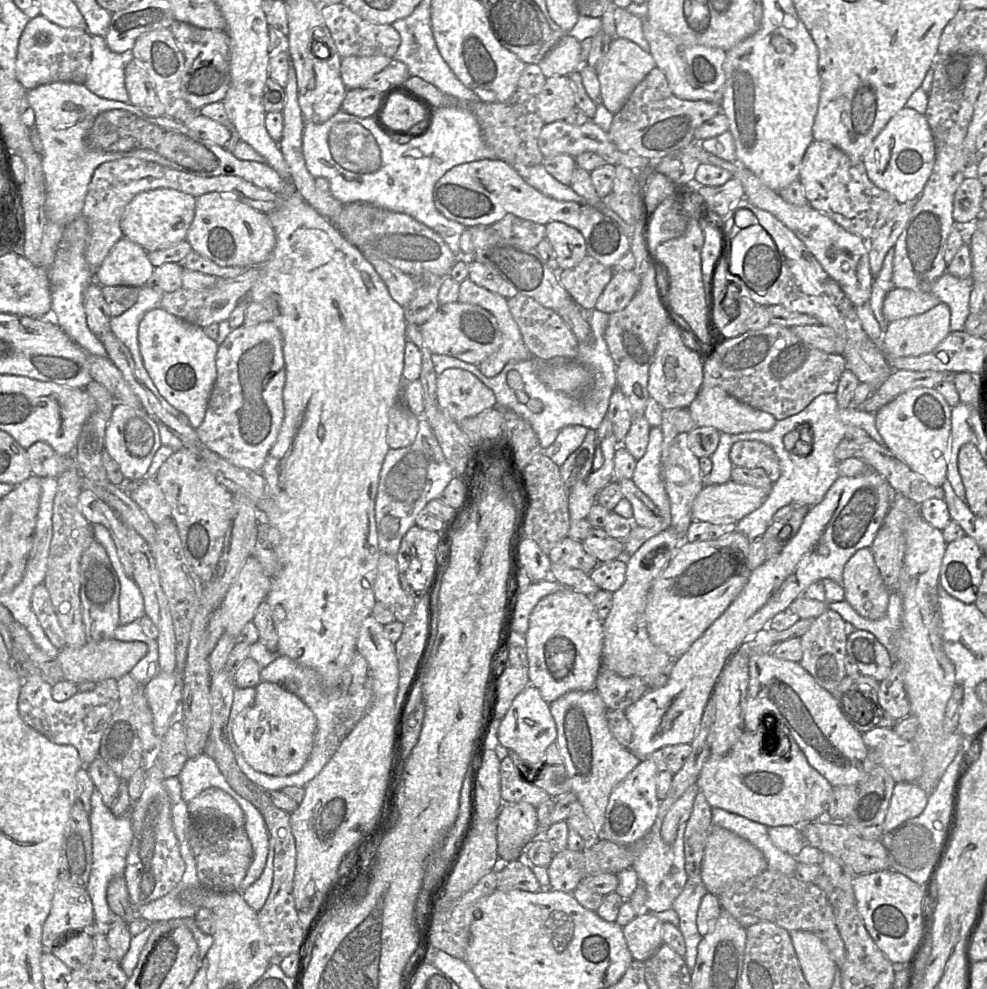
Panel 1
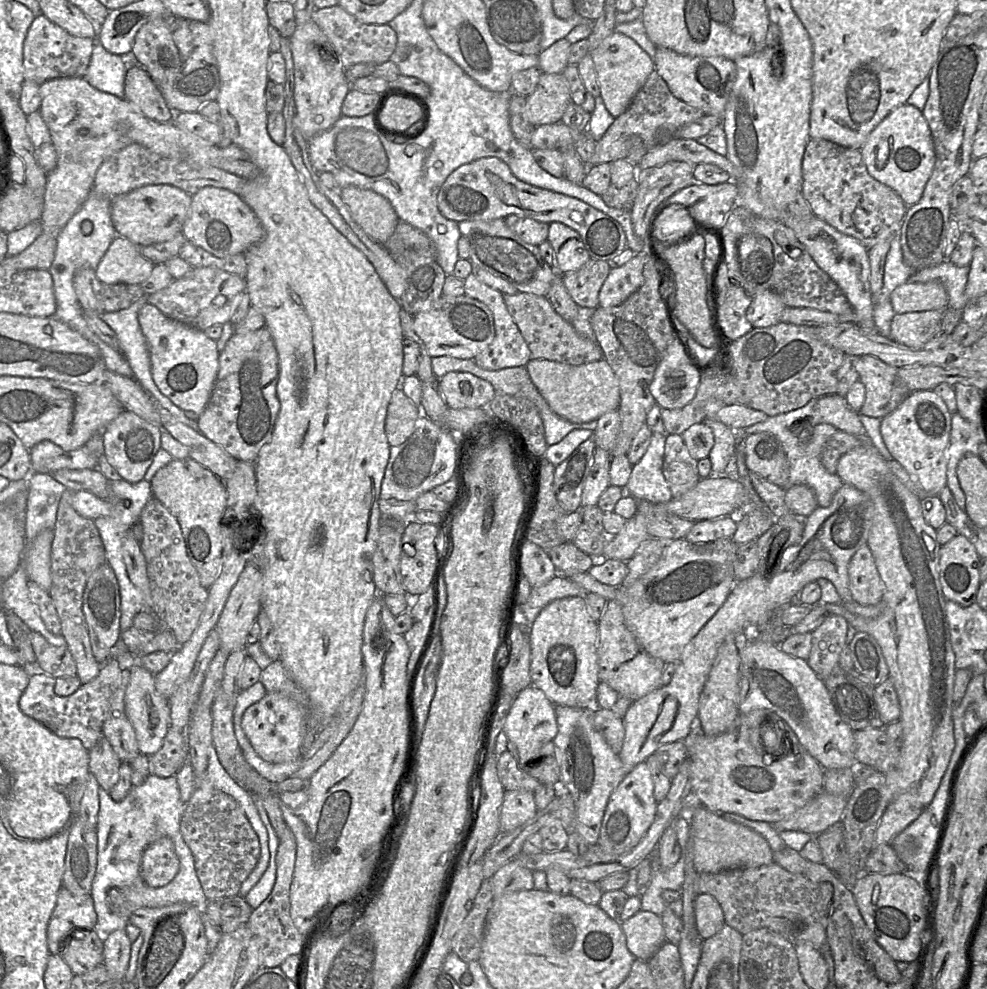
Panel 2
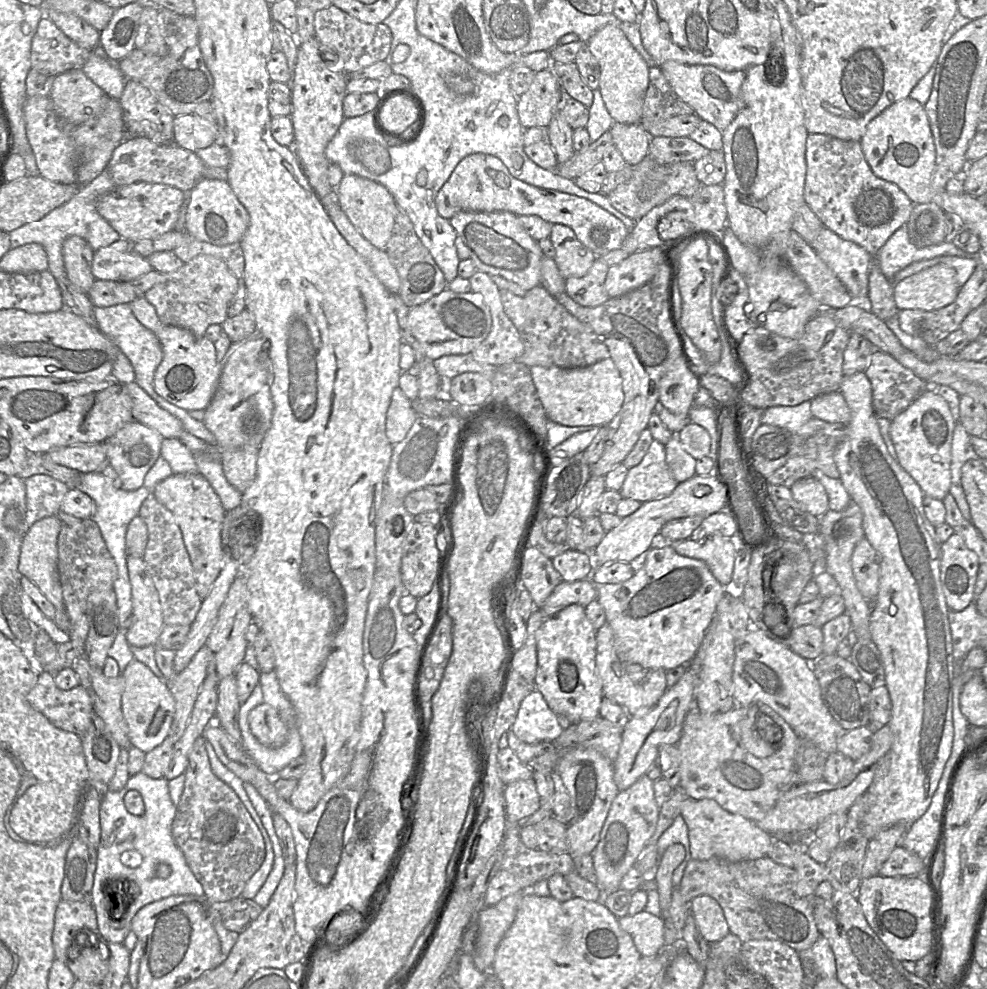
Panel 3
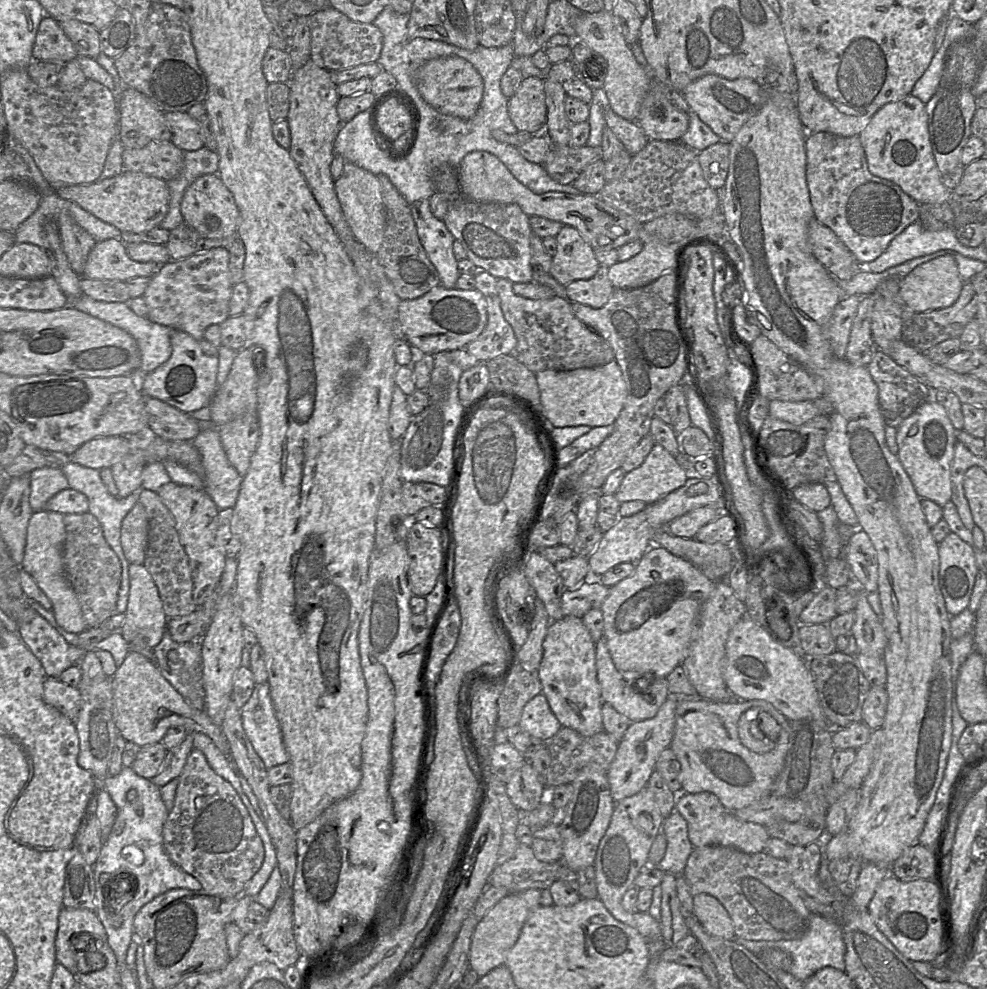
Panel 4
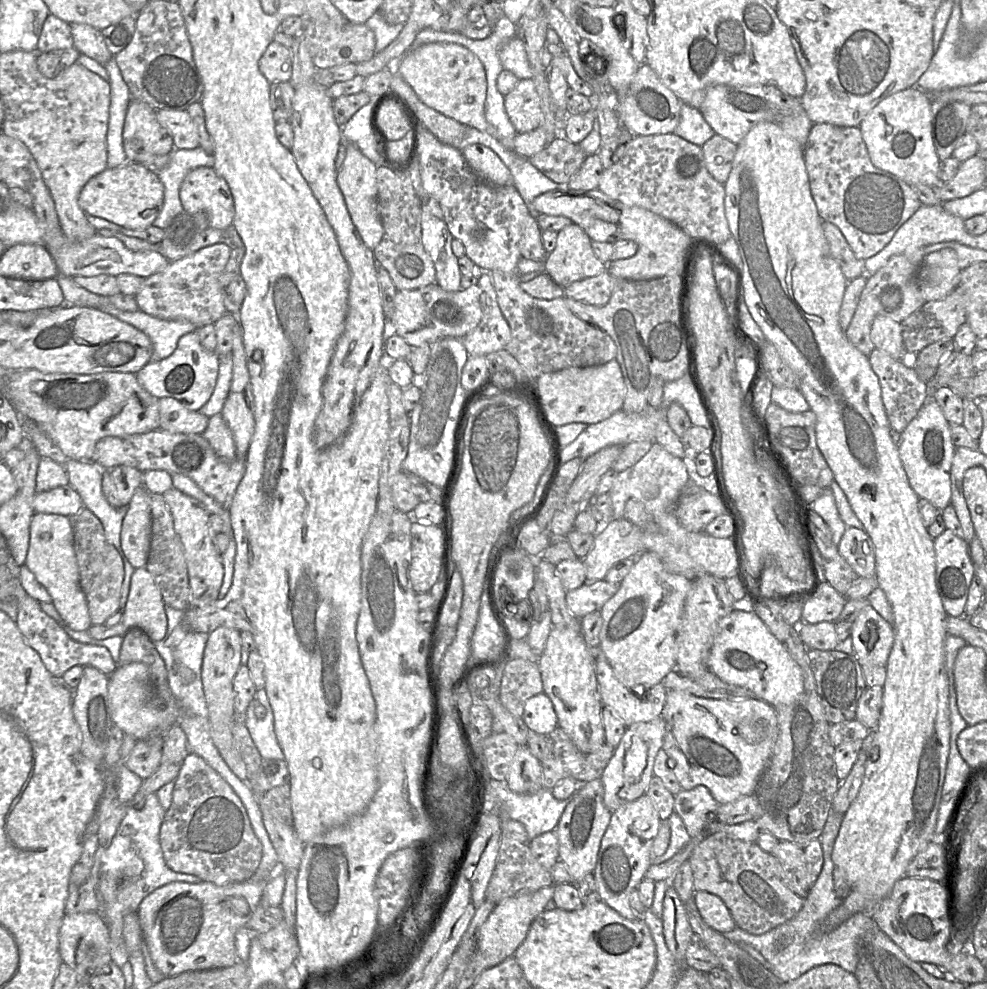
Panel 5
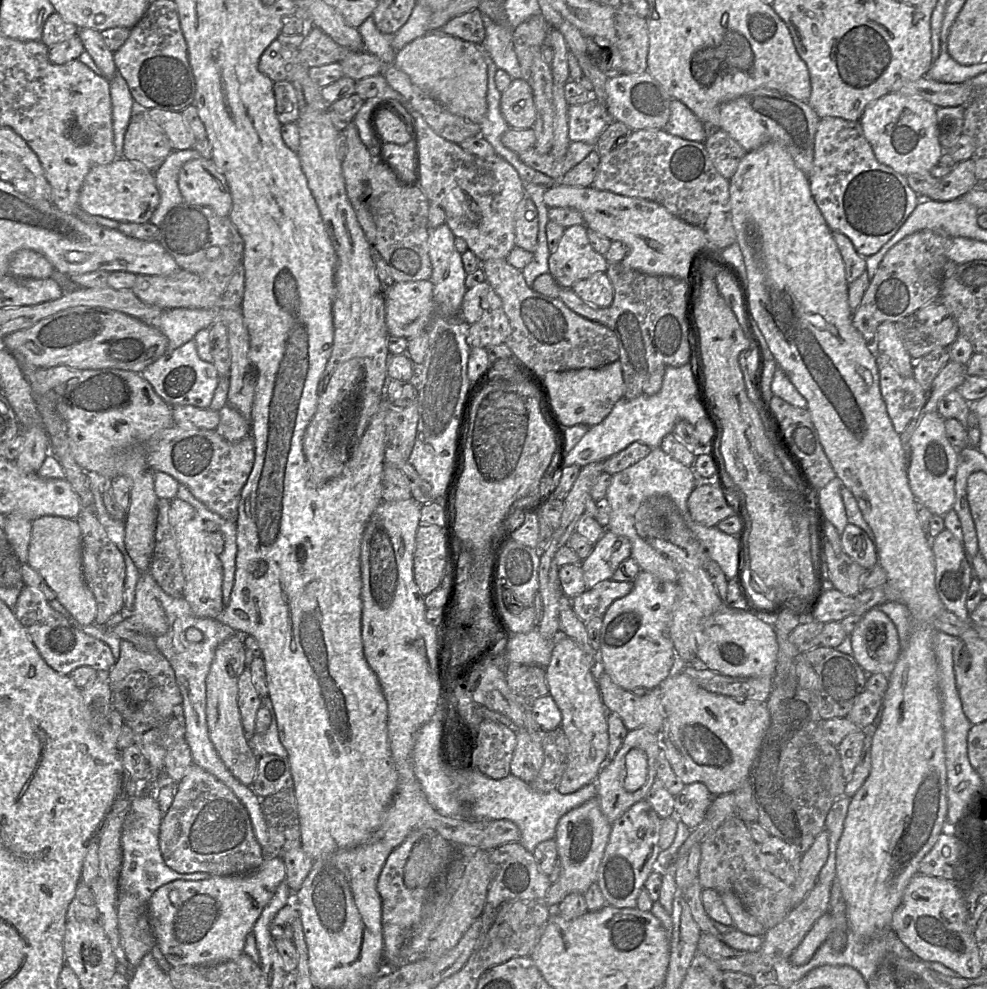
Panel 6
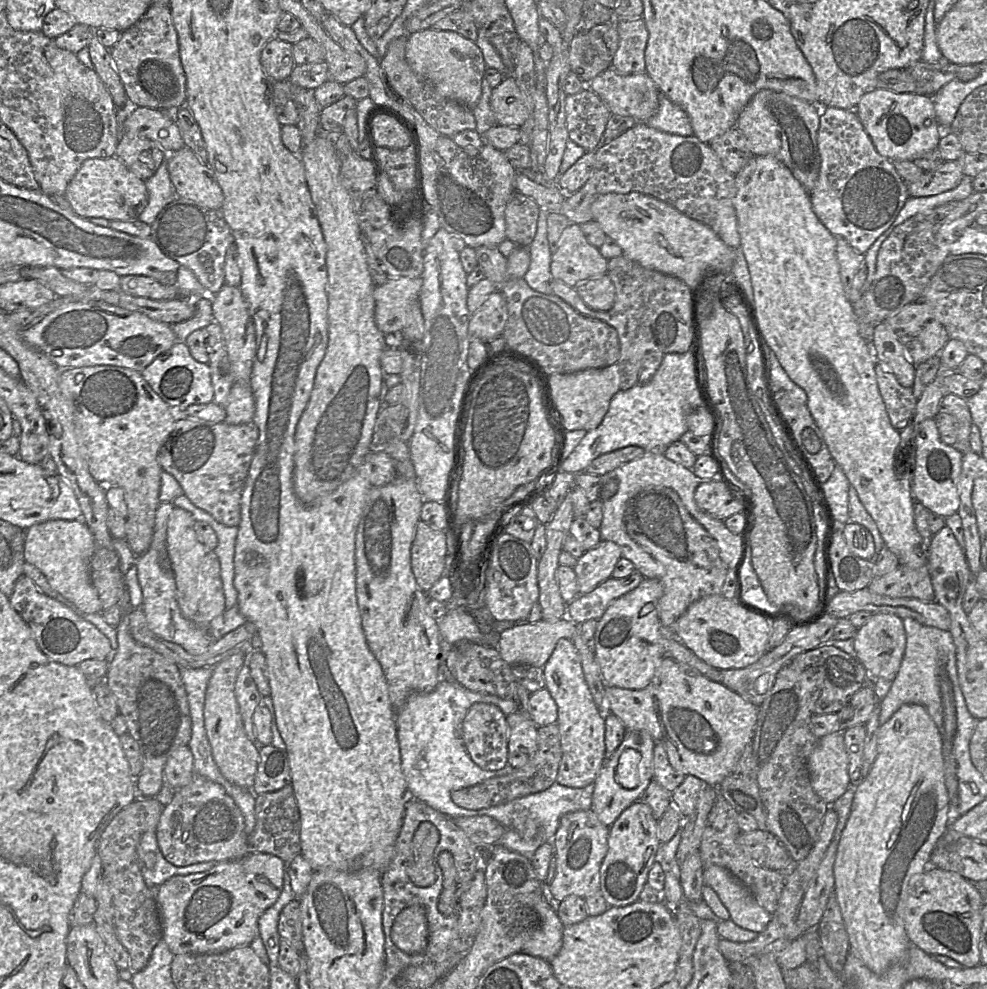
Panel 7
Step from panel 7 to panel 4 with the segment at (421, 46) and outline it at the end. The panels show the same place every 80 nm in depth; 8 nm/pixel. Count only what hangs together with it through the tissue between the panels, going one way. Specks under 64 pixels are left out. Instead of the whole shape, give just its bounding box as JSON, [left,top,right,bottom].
[414,56,483,119]

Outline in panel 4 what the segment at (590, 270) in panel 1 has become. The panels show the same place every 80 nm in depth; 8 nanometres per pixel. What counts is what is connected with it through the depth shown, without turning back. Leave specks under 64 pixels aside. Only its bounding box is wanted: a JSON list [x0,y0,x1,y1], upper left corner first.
[565,265,614,308]

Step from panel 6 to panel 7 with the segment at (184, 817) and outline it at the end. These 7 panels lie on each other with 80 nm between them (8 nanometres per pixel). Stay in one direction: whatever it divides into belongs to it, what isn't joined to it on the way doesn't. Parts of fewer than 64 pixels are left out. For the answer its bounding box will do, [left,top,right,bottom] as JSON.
[156,775,250,867]

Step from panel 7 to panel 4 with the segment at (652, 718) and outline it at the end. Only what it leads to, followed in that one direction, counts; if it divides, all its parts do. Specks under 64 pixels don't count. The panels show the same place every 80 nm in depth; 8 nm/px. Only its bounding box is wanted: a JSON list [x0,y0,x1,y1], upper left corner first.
[596,636,669,723]

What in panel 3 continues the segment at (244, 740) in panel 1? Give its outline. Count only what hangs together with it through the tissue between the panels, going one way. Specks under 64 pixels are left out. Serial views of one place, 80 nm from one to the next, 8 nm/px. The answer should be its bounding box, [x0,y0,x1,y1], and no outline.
[248,703,287,747]

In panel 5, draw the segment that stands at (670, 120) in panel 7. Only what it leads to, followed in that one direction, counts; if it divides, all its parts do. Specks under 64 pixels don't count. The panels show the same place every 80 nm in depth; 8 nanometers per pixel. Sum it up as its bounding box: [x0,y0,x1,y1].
[673,103,716,148]

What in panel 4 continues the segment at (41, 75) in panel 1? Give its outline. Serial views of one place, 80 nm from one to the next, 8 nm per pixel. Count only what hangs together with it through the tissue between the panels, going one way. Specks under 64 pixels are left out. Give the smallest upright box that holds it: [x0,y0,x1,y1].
[32,15,77,63]

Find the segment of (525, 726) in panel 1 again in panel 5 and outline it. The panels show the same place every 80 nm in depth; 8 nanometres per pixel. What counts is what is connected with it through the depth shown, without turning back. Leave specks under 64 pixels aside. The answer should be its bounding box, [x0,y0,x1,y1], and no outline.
[522,693,558,736]

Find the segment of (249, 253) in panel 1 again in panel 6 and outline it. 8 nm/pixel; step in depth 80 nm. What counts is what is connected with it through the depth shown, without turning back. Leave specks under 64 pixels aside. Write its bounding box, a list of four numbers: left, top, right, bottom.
[178,157,230,217]

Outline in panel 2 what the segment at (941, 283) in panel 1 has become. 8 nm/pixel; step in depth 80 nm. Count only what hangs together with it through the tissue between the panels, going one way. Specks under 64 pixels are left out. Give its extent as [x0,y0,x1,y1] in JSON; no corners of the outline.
[908,260,970,311]

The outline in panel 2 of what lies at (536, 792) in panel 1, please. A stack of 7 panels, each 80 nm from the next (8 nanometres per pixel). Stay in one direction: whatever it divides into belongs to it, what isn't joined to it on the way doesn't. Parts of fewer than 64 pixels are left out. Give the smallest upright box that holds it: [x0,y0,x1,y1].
[497,750,541,793]

